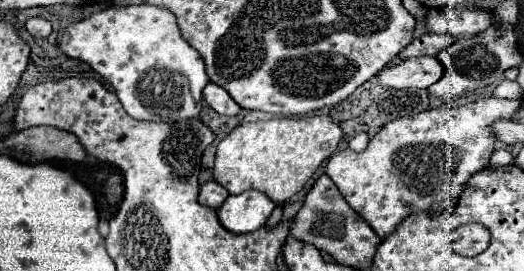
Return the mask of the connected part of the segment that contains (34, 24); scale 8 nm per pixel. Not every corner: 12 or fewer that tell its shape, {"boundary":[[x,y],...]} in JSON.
{"boundary":[[31,17],[25,29],[33,37],[47,37],[51,23],[43,17]]}

